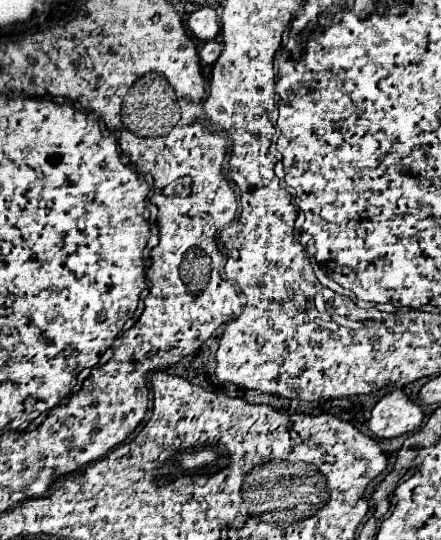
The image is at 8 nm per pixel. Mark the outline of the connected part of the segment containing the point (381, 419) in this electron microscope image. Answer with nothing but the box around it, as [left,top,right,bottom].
[370,390,424,438]

